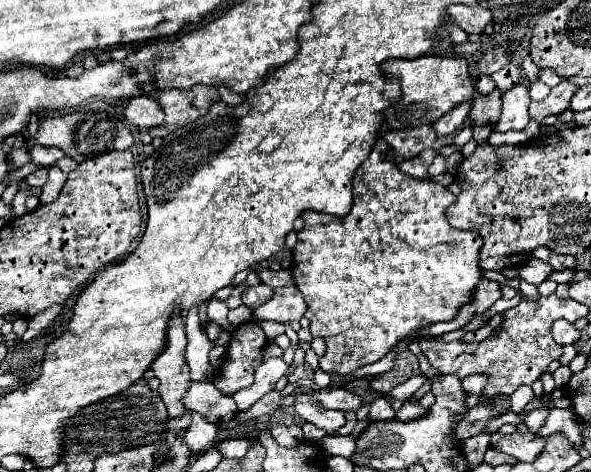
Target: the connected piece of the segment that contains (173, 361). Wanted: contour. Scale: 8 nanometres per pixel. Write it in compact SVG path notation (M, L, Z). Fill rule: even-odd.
M175 317L167 329L167 347L163 353L151 363L153 375L159 377L159 395L167 407L169 417L181 417L187 413L183 405L183 395L191 385L189 367L185 361L185 323L183 319Z

